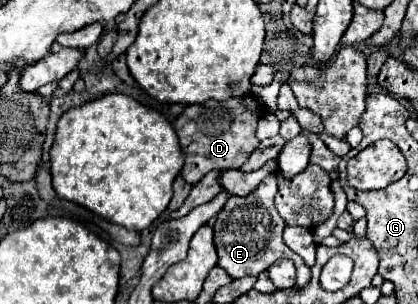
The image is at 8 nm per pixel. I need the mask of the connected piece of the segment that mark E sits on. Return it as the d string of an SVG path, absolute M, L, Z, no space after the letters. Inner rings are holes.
M270 173L250 195L238 197L232 195L222 211L216 215L214 223L214 245L218 251L218 265L232 277L240 279L246 275L258 275L274 263L274 259L286 257L292 259L296 265L297 278L294 287L302 287L310 279L310 267L298 259L298 255L282 241L284 219L278 215L274 207L274 195L278 191L276 175Z

